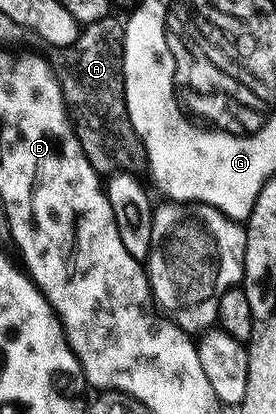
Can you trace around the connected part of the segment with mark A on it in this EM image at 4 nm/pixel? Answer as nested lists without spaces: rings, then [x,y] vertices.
[[[108,17],[86,24],[77,41],[62,48],[58,55],[60,63],[55,63],[53,70],[63,90],[63,102],[67,104],[75,136],[89,157],[89,165],[93,165],[100,177],[144,170],[147,153],[129,121],[123,96],[123,23]]]

